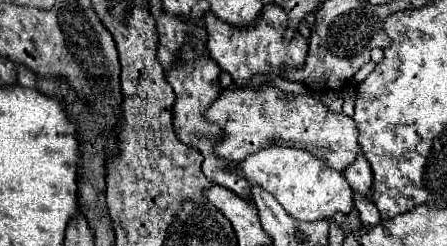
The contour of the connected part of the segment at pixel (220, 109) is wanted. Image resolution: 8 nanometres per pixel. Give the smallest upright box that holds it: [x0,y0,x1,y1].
[206,84,358,172]

